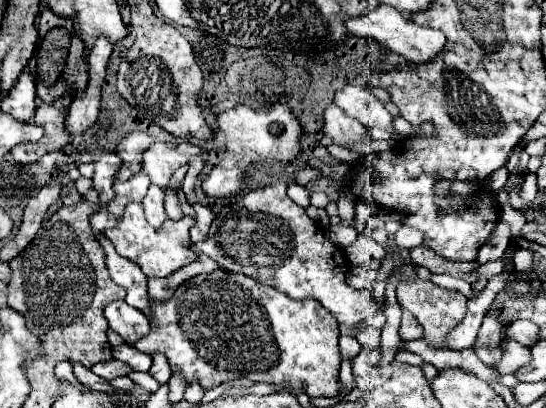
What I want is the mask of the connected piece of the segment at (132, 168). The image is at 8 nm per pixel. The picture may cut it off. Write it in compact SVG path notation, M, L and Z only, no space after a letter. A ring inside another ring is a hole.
M128 133L122 139L122 143L120 143L118 151L116 151L124 161L120 173L116 175L118 181L128 181L134 175L144 171L142 169L142 151L150 149L152 143L154 143L154 139L150 135L146 135L146 133Z

